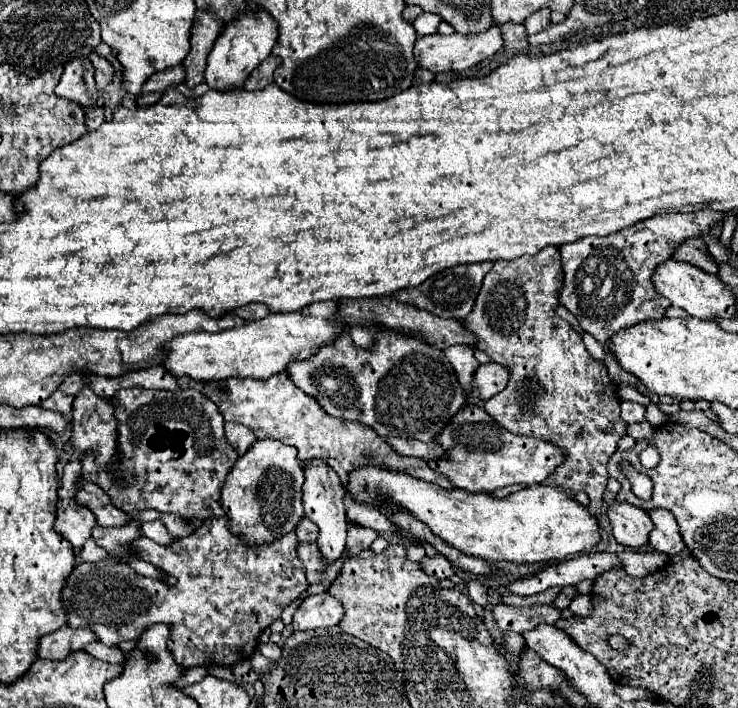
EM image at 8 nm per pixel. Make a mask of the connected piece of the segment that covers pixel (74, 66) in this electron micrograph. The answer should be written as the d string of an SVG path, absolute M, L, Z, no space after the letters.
M76 58L64 66L64 74L54 90L56 96L76 102L82 108L98 102L98 90L94 82L94 66L86 58Z

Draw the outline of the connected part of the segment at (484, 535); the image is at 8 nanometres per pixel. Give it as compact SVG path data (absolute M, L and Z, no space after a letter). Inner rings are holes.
M366 466L364 470L352 472L348 490L360 504L370 504L374 498L382 496L404 506L444 542L482 560L506 560L516 564L566 560L574 554L592 550L602 540L598 518L556 486L528 486L496 500L490 494L468 494L460 488L444 492L440 486L412 478L404 472Z

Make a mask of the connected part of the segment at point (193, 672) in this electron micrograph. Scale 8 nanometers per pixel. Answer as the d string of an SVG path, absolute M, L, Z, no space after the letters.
M194 666L194 668L188 668L188 670L184 670L184 674L180 676L180 680L178 680L178 682L174 682L174 686L182 690L184 686L190 686L190 684L200 682L206 674L208 674L206 666Z

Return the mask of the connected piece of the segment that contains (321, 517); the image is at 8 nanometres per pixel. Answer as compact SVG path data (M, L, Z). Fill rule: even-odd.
M308 462L306 470L304 470L306 482L302 486L304 490L304 510L306 516L312 518L312 522L318 526L318 550L322 554L322 558L332 564L336 562L342 552L344 552L344 542L346 542L346 508L344 508L344 488L340 486L340 480L336 476L336 472L330 466L324 466L322 462Z

